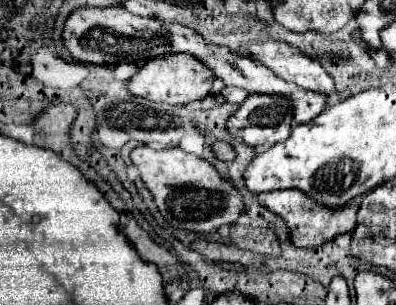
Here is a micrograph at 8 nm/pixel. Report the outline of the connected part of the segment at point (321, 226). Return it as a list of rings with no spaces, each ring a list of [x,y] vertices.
[[[300,189],[260,193],[258,201],[262,201],[272,213],[286,221],[292,243],[296,247],[318,247],[326,241],[332,241],[336,235],[348,233],[356,227],[356,213],[360,209],[362,197],[354,197],[354,201],[350,201],[350,205],[342,205],[342,209],[326,209],[326,205],[318,205],[318,201],[310,201],[310,197],[306,197],[306,193],[302,193]]]

